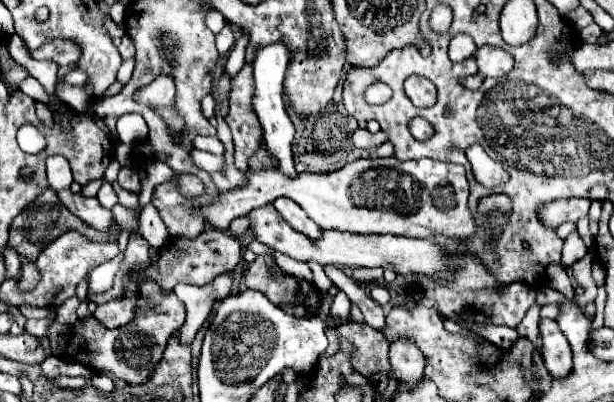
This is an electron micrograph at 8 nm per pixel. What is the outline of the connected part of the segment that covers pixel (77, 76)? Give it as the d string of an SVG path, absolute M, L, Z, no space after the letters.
M77 69L66 74L65 79L71 85L87 85L89 83L89 75L85 73L85 71L81 71L81 69Z

